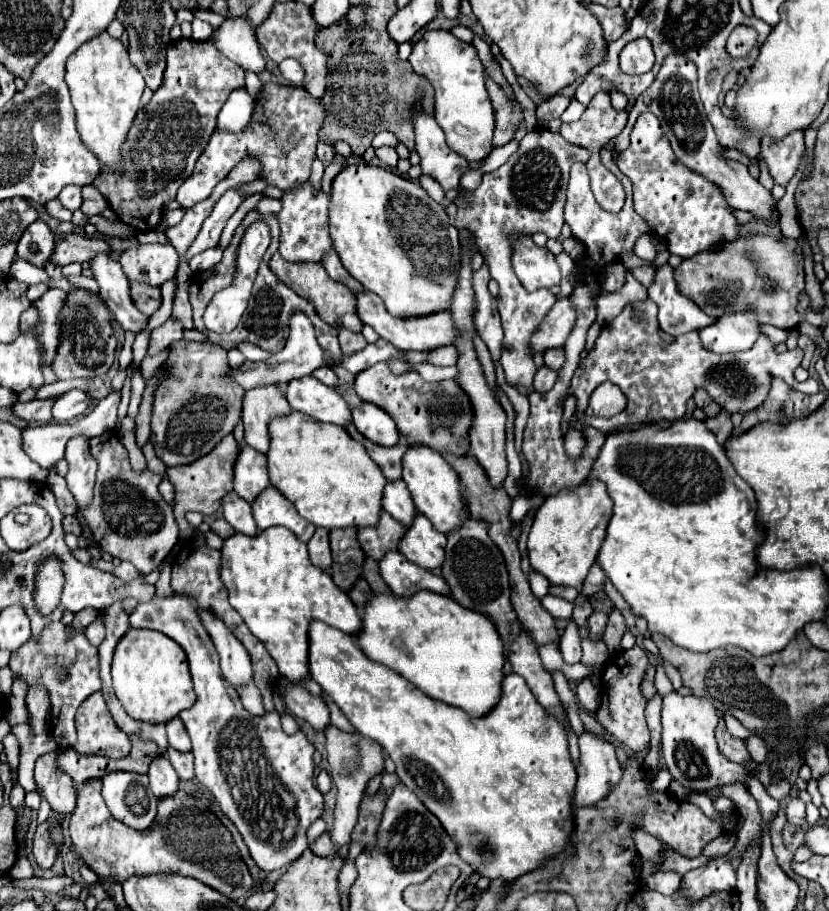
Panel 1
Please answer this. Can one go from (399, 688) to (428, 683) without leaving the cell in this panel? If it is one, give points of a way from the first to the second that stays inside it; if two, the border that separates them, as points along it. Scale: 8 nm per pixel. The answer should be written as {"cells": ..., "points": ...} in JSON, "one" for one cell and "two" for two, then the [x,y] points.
{"cells":"two","points":[[372,660],[397,671],[400,676],[411,681],[417,689],[423,691],[431,699],[460,708]]}

